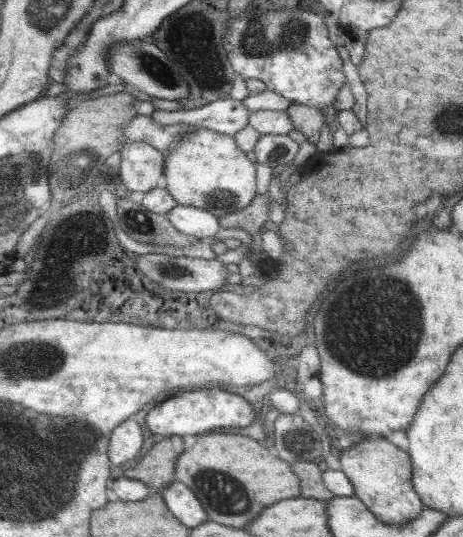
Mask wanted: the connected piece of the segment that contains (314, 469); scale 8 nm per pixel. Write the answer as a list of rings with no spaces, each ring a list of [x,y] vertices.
[[[298,461],[292,467],[301,480],[301,496],[324,501],[334,499],[335,494],[324,483],[323,462]]]

